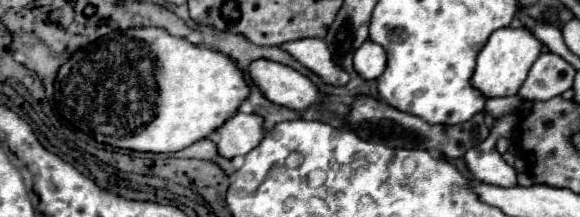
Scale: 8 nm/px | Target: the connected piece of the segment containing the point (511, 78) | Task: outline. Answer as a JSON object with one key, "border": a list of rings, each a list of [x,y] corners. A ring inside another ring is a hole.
{"border":[[[525,27],[497,29],[489,37],[489,41],[481,49],[481,53],[477,55],[477,65],[475,65],[475,71],[471,77],[471,85],[475,89],[479,89],[485,97],[515,95],[521,89],[521,85],[525,83],[529,69],[539,55],[541,55],[541,41],[537,41],[533,37],[533,33],[529,33]]]}

